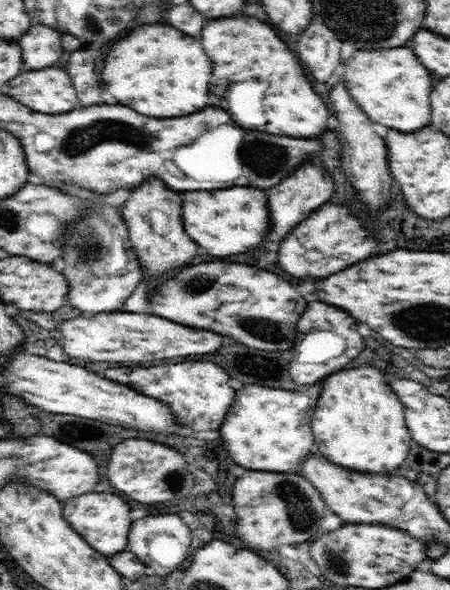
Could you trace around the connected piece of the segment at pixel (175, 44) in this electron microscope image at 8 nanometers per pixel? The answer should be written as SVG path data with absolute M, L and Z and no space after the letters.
M145 24L111 46L101 80L113 98L139 114L155 118L187 116L209 104L211 60L197 38L169 24Z

